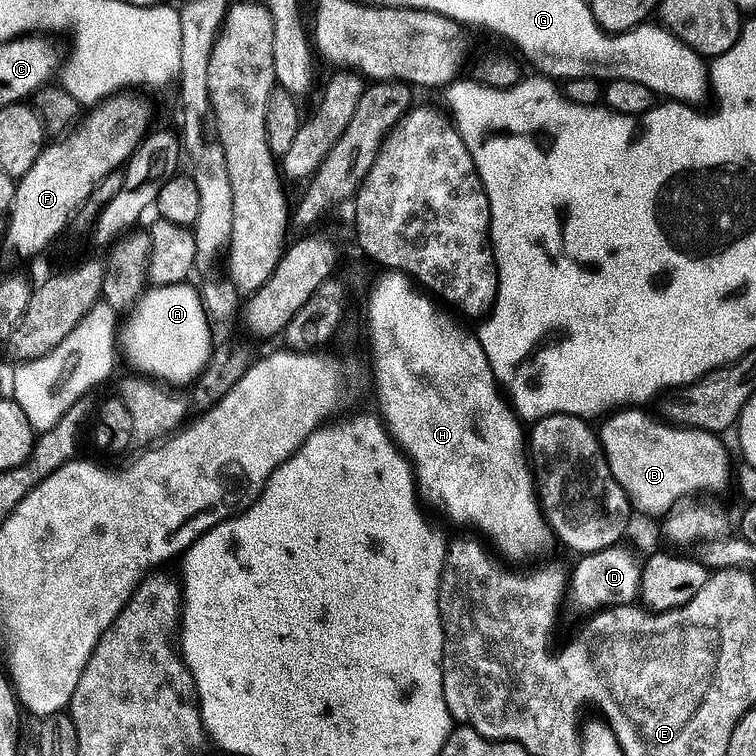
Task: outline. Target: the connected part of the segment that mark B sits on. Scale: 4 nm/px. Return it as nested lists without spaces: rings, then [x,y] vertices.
[[[632,406],[627,410],[616,410],[611,413],[603,421],[604,425],[599,425],[598,435],[600,437],[600,444],[604,447],[606,458],[610,462],[610,470],[614,474],[614,478],[618,478],[618,486],[622,486],[622,490],[626,490],[626,494],[632,500],[632,507],[637,513],[643,513],[645,516],[653,518],[664,518],[669,515],[672,509],[684,501],[689,499],[691,492],[724,492],[733,483],[734,480],[734,463],[728,457],[728,448],[723,444],[721,437],[714,432],[703,432],[702,430],[694,430],[693,428],[681,428],[673,426],[667,422],[661,422],[659,419],[655,420],[652,416],[647,416],[644,410],[639,407]]]

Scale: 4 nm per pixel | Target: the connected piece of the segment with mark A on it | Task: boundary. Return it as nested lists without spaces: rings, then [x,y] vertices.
[[[185,282],[164,287],[149,287],[135,308],[127,313],[125,320],[128,321],[125,324],[123,321],[118,332],[118,348],[123,359],[125,356],[129,366],[136,371],[133,373],[169,386],[192,386],[206,370],[214,351],[214,333],[201,289],[191,288],[190,285],[191,283]]]

